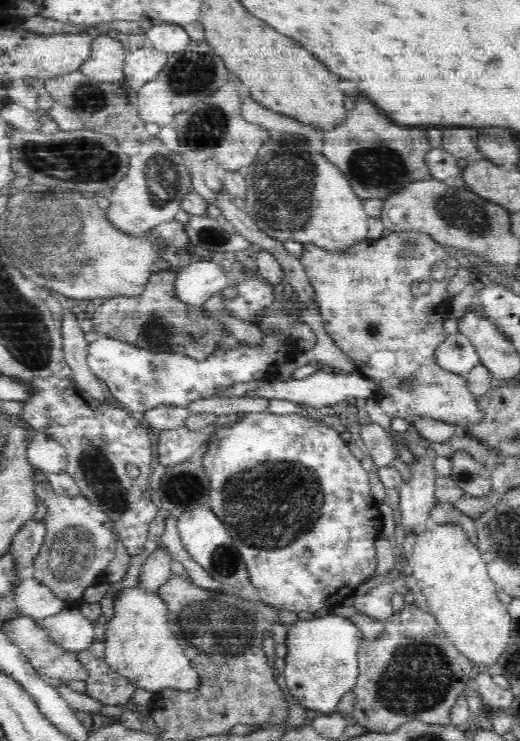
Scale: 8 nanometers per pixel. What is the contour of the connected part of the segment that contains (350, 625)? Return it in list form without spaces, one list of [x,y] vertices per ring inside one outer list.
[[[327,611],[323,617],[315,617],[308,621],[299,620],[288,626],[285,644],[287,648],[284,657],[286,686],[289,688],[288,694],[299,704],[310,710],[323,713],[332,713],[337,710],[340,699],[346,692],[353,690],[356,686],[358,675],[357,651],[363,642],[360,629],[349,618],[331,614]]]

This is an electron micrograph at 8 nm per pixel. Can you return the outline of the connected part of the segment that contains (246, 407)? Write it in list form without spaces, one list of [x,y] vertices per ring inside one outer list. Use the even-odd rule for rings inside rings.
[[[206,397],[187,404],[187,409],[194,414],[207,412],[223,417],[226,414],[263,413],[269,410],[267,398],[226,398]]]

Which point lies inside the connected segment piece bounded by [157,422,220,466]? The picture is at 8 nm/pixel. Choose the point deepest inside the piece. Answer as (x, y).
(179, 444)

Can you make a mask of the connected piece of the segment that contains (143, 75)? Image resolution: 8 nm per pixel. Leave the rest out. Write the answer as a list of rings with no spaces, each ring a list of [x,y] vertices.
[[[149,45],[131,49],[124,60],[124,83],[138,90],[166,66],[168,57],[168,54],[156,51]]]

